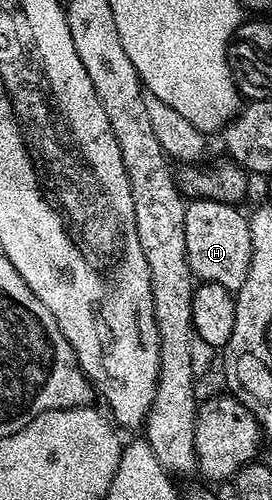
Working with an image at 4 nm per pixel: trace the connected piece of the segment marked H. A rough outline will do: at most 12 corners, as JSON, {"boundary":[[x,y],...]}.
{"boundary":[[191,200],[192,277],[231,293],[245,282],[251,226],[236,205]]}

